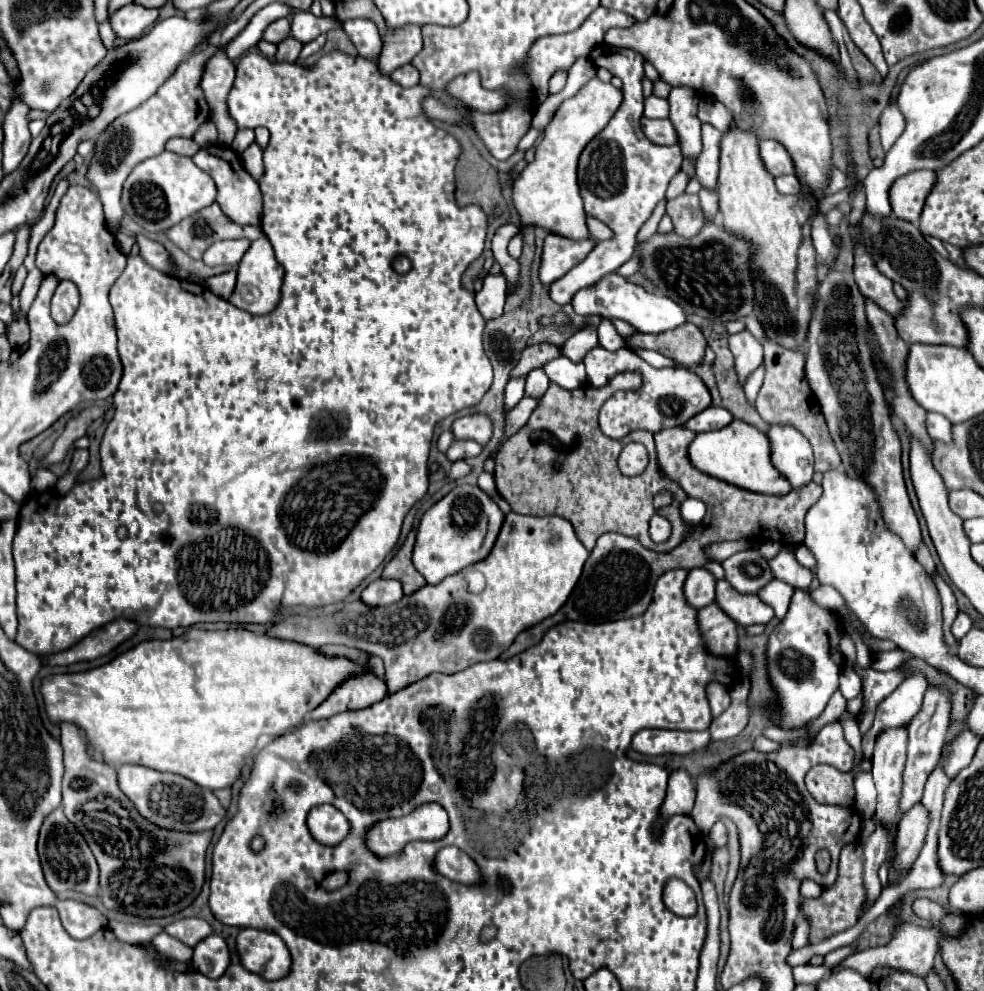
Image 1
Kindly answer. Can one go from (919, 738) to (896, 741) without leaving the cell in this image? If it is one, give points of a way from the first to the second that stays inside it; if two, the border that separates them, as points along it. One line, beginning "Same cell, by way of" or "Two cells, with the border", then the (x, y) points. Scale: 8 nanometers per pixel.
Two cells, with the border (900, 818), (897, 803), (899, 803), (900, 801), (902, 774), (907, 760), (907, 745), (909, 736), (907, 725)

